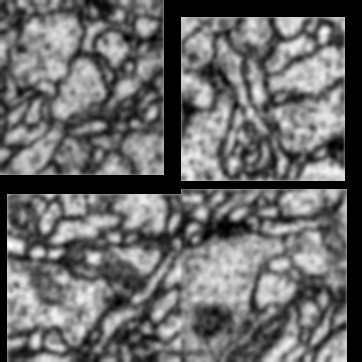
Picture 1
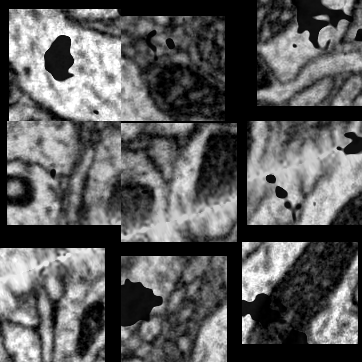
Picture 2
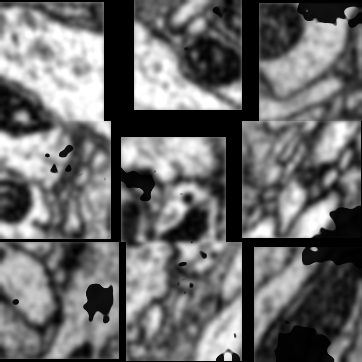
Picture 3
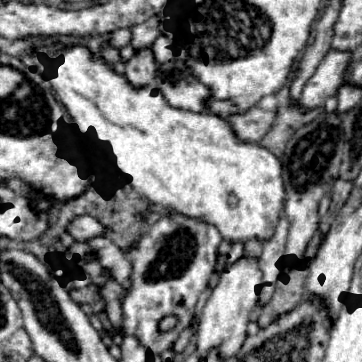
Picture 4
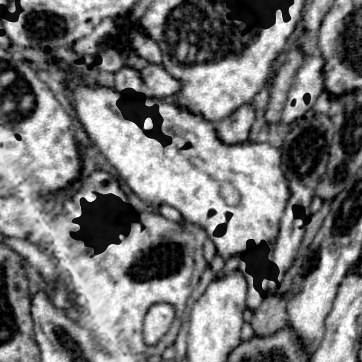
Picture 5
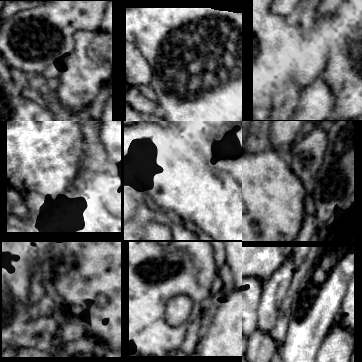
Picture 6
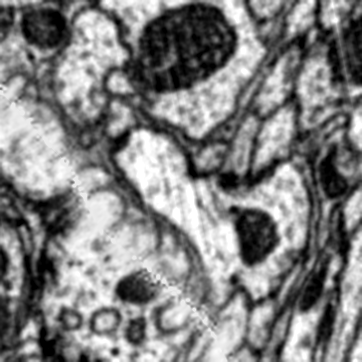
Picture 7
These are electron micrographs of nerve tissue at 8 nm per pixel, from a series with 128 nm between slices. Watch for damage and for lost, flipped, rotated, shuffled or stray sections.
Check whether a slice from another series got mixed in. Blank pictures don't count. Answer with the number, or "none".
1

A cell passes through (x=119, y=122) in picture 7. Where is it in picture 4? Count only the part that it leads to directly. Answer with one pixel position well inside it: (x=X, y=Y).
(x=142, y=70)

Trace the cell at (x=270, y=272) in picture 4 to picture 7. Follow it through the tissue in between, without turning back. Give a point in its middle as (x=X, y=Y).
(x=233, y=318)

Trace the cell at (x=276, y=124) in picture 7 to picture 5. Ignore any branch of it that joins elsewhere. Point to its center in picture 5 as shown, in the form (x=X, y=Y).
(x=309, y=81)

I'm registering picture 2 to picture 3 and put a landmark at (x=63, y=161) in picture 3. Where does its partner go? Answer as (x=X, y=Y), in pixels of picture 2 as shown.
(x=71, y=151)

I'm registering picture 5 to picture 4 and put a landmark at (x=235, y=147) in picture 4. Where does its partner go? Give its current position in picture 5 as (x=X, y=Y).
(x=230, y=139)

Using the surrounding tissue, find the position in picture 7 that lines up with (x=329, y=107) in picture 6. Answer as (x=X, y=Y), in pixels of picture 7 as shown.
(x=308, y=107)

